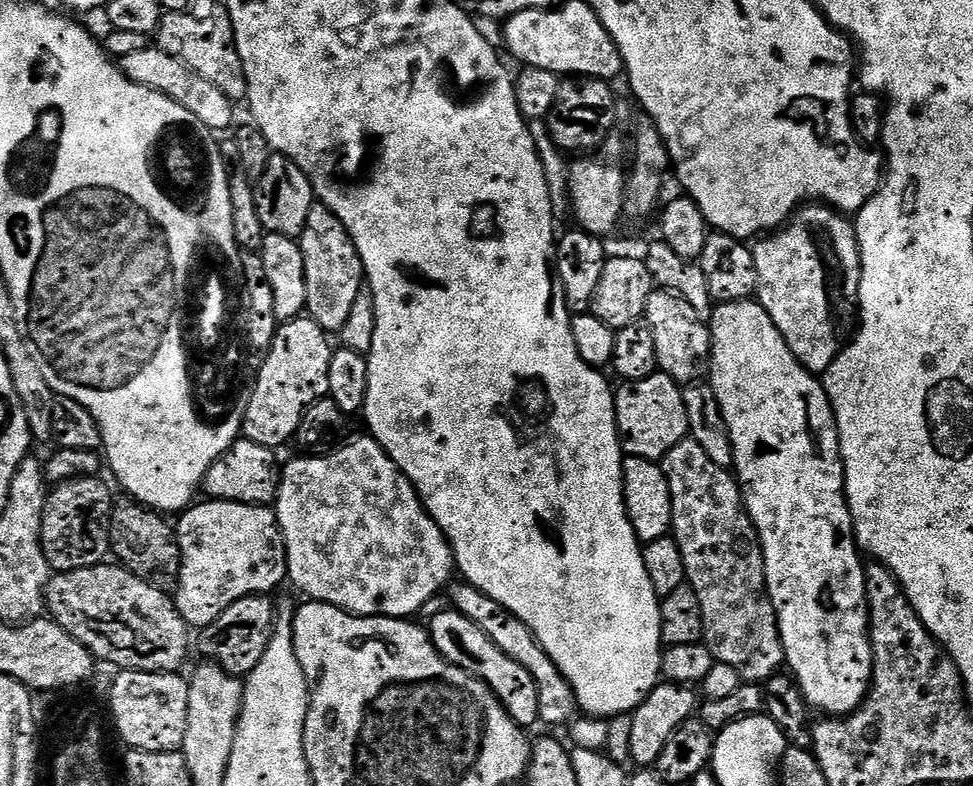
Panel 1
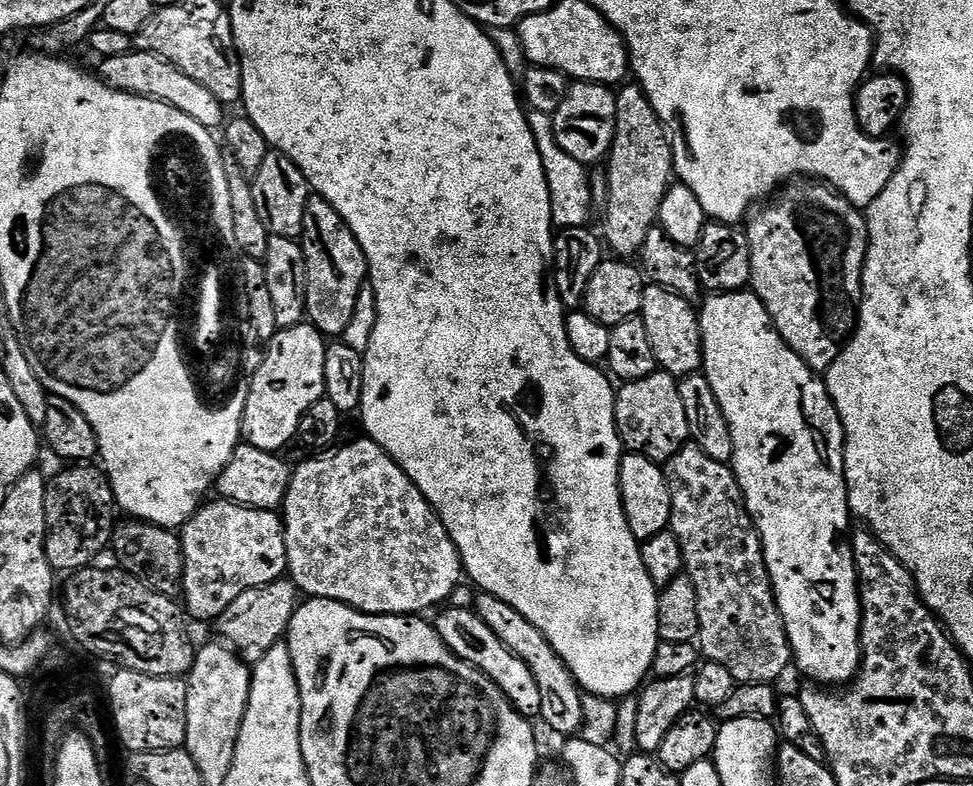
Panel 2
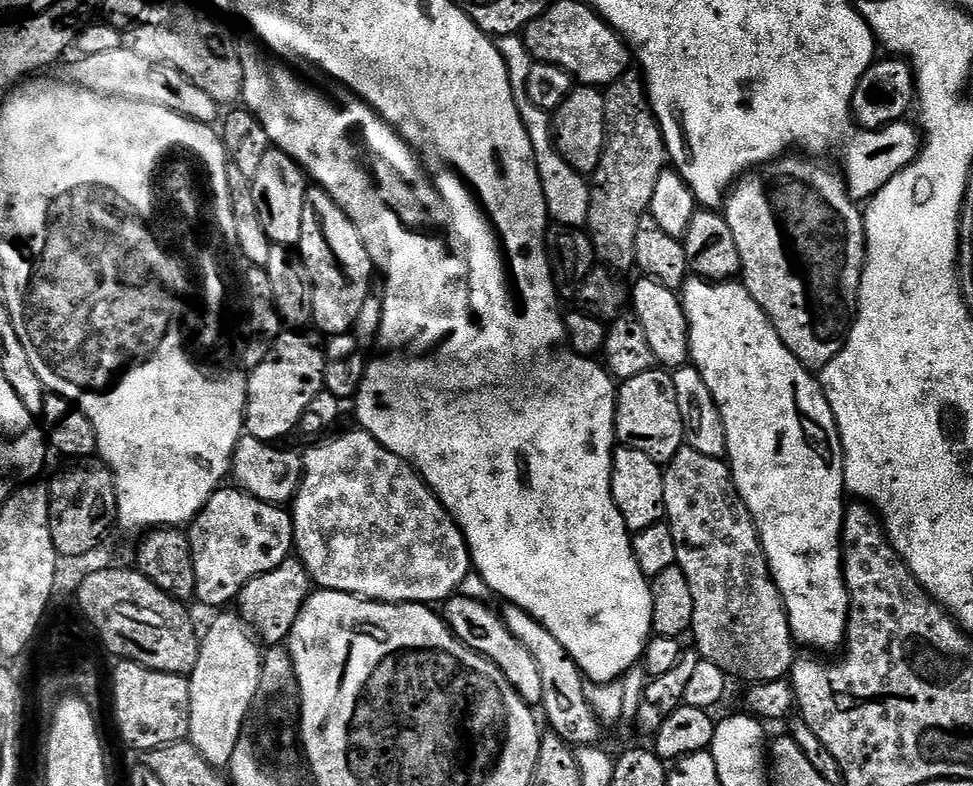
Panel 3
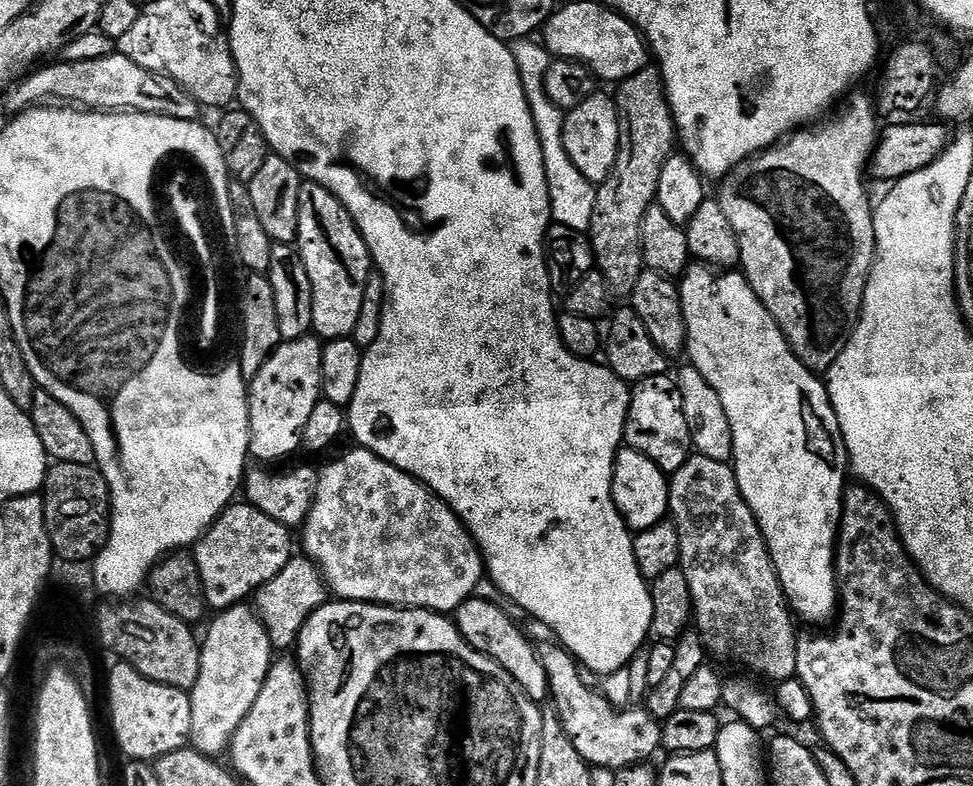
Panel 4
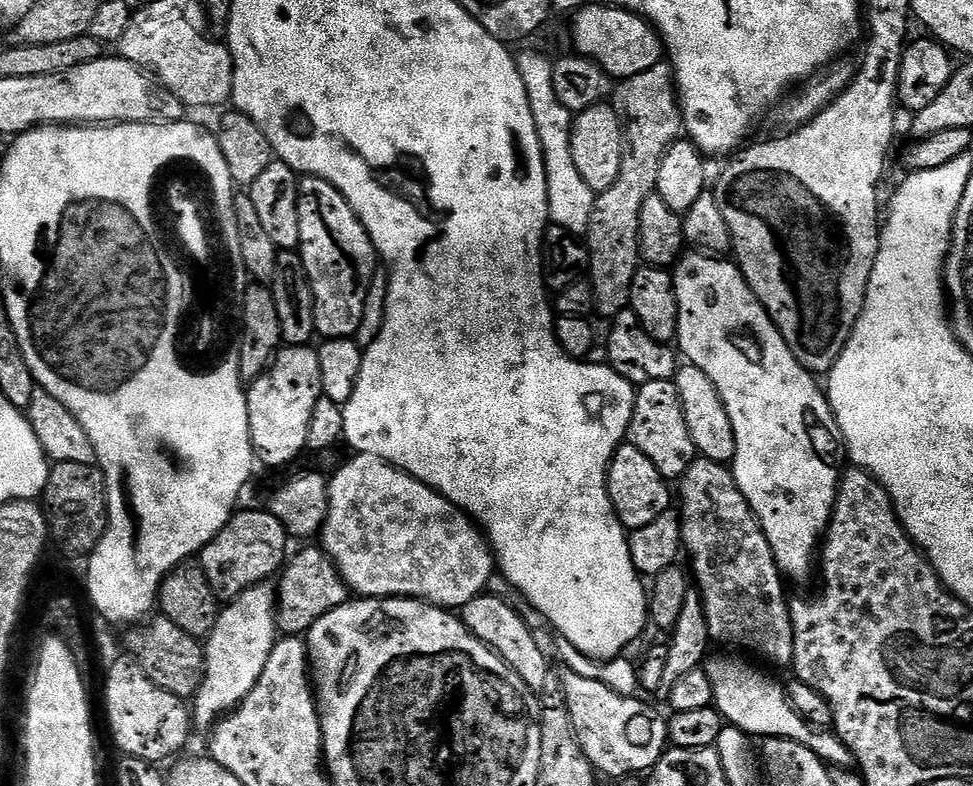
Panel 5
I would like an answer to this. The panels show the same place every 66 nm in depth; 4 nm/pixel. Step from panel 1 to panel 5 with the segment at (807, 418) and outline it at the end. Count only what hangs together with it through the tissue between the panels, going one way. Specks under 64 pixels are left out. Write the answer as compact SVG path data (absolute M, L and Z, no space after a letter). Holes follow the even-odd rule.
M699 250L689 251L687 254L681 255L680 259L676 261L674 279L676 281L676 297L678 298L679 351L687 363L693 364L698 370L702 370L702 374L706 374L706 378L710 378L710 382L714 382L714 386L726 406L726 414L730 414L730 426L736 439L736 456L730 465L732 477L738 482L738 490L742 490L750 510L760 523L760 529L766 534L766 542L770 542L770 550L774 554L781 573L789 581L791 581L790 579L804 580L811 572L813 575L814 565L818 560L818 545L821 543L826 529L832 523L832 508L836 504L836 491L840 485L840 473L842 471L842 463L840 464L840 456L842 460L840 427L836 425L836 416L828 405L825 389L821 385L819 388L816 385L817 377L796 361L790 346L786 346L786 338L782 338L778 326L774 326L770 314L758 302L758 298L745 282L744 275L741 274L739 267L731 259L713 258Z

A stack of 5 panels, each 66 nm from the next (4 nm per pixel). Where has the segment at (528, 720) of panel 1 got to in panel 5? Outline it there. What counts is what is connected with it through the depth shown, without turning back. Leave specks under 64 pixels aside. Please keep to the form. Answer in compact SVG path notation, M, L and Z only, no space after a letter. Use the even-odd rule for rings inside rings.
M481 594L466 602L462 609L462 619L465 628L472 631L472 636L496 653L507 667L516 672L524 681L529 690L543 690L550 678L548 660L540 649L534 633L528 629L528 624L503 600L500 596Z

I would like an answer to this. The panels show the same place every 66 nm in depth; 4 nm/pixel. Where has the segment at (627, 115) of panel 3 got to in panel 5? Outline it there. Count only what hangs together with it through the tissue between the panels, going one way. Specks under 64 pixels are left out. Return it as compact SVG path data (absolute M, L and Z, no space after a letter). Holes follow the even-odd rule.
M661 62L650 66L650 70L642 70L642 74L634 74L634 78L619 81L610 97L624 135L622 166L618 170L618 182L614 182L610 190L597 195L586 233L586 272L592 285L594 308L605 318L617 316L621 310L629 307L634 274L642 264L638 214L642 214L642 202L646 202L646 198L656 191L658 170L666 150L681 139L684 132L680 101L674 98L673 80L672 65Z

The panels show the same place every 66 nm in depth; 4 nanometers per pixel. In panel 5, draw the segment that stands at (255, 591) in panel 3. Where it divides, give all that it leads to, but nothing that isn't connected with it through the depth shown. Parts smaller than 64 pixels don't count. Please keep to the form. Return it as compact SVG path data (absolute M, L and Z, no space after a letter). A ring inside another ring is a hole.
M315 547L302 549L296 557L293 555L278 576L276 623L279 631L288 638L300 638L311 633L314 622L350 600L348 587L345 586L334 562L326 555L323 547Z

